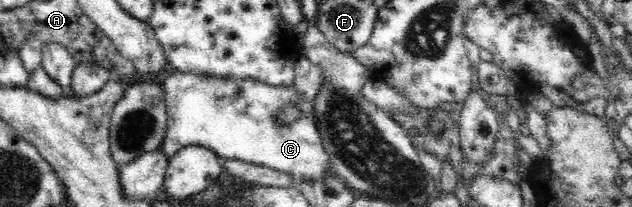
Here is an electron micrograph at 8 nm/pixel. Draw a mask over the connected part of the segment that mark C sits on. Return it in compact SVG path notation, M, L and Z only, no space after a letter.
M174 72L162 85L165 91L168 118L166 132L159 152L172 158L183 146L202 145L210 147L219 158L240 160L252 165L268 167L288 173L296 179L311 179L324 173L334 172L323 153L316 123L312 113L313 101L300 101L294 88L268 86L255 80L234 78L214 80L205 76L194 76L185 72Z

